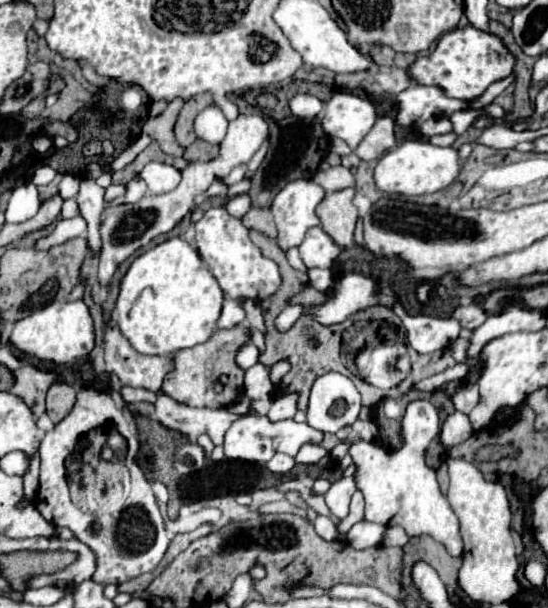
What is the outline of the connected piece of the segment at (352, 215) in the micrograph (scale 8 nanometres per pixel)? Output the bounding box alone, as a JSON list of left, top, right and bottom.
[316,188,358,248]

